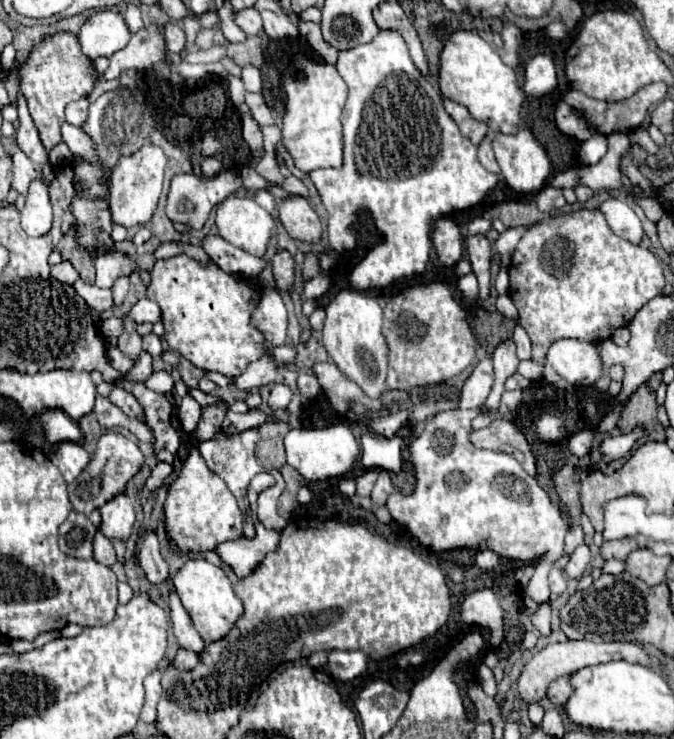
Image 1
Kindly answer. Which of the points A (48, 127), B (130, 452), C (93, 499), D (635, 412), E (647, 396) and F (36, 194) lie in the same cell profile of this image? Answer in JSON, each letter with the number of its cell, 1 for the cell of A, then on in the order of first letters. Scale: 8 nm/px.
{"A":1,"B":2,"C":2,"D":3,"E":3,"F":4}

